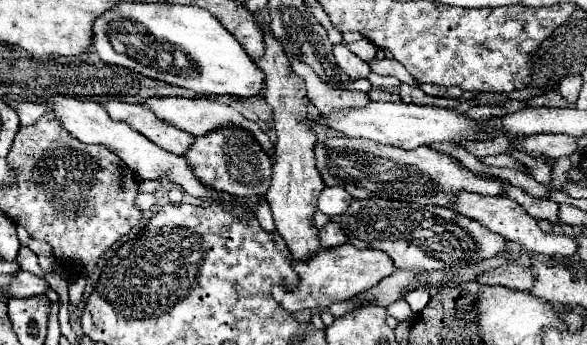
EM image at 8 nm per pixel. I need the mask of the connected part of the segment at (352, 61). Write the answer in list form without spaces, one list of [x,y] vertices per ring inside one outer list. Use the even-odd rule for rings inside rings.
[[[344,43],[334,45],[334,57],[336,57],[338,67],[340,67],[346,75],[350,75],[352,79],[368,77],[368,73],[370,73],[370,65],[364,63],[360,57],[356,57]]]

